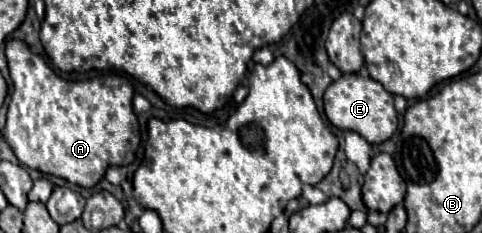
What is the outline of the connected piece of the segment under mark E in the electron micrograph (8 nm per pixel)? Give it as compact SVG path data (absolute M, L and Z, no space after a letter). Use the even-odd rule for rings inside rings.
M344 73L338 81L330 83L324 93L324 113L334 127L342 131L356 131L368 143L384 143L398 127L398 115L394 109L392 93L388 93L372 77L362 77L358 73Z

